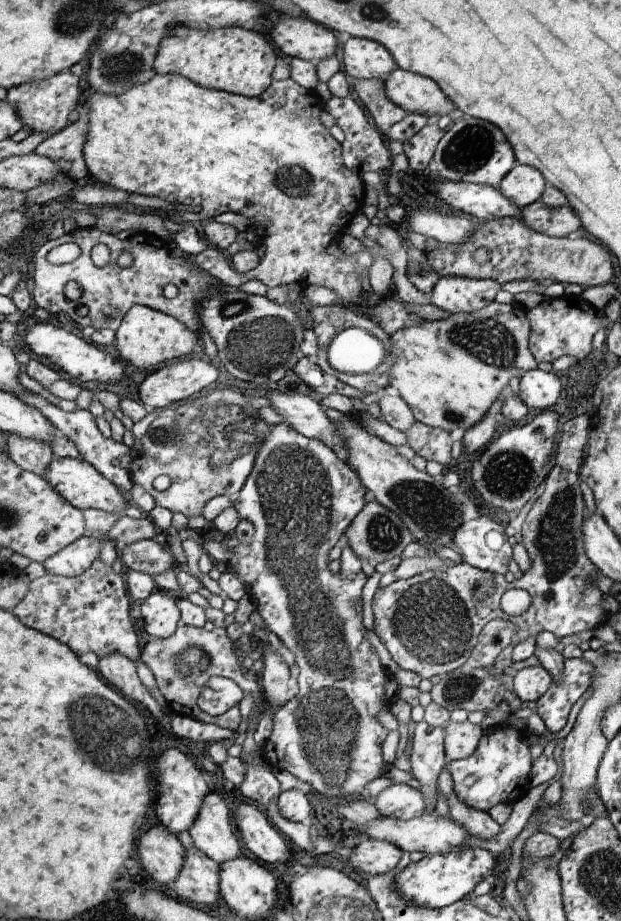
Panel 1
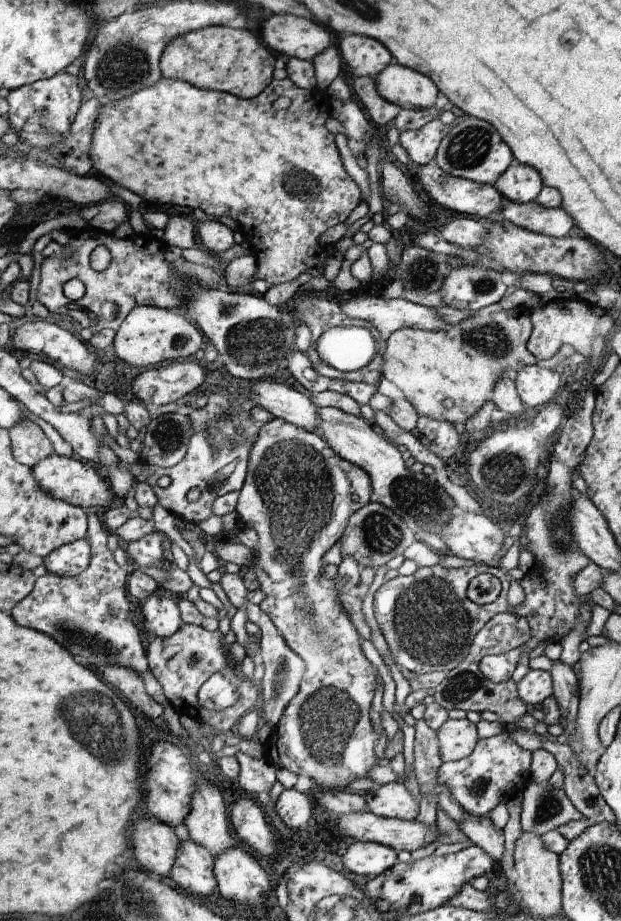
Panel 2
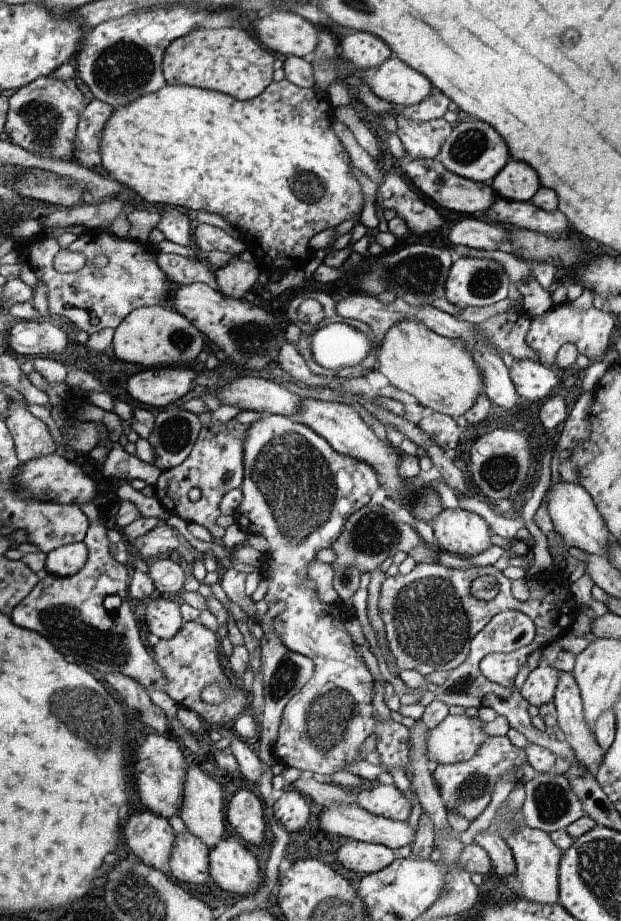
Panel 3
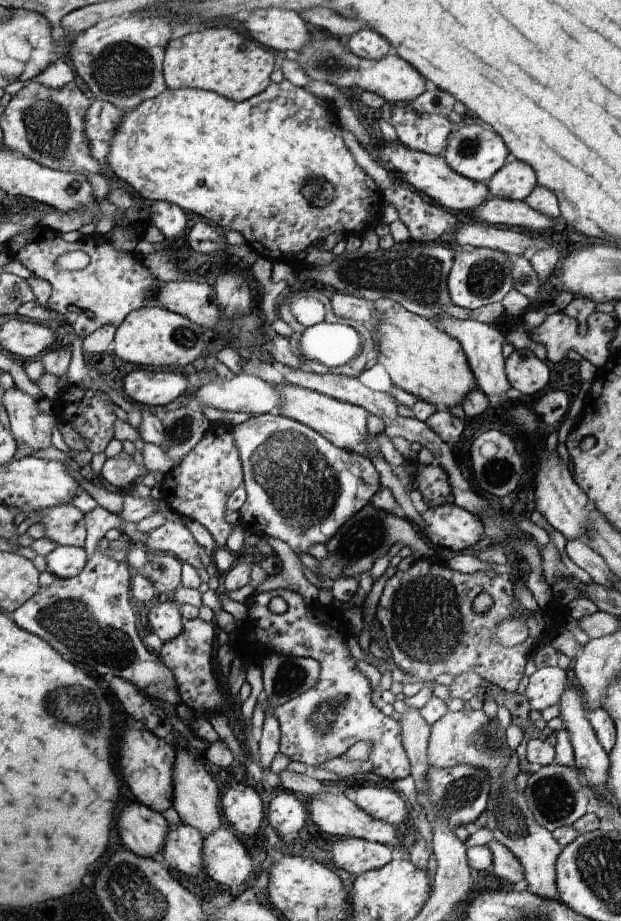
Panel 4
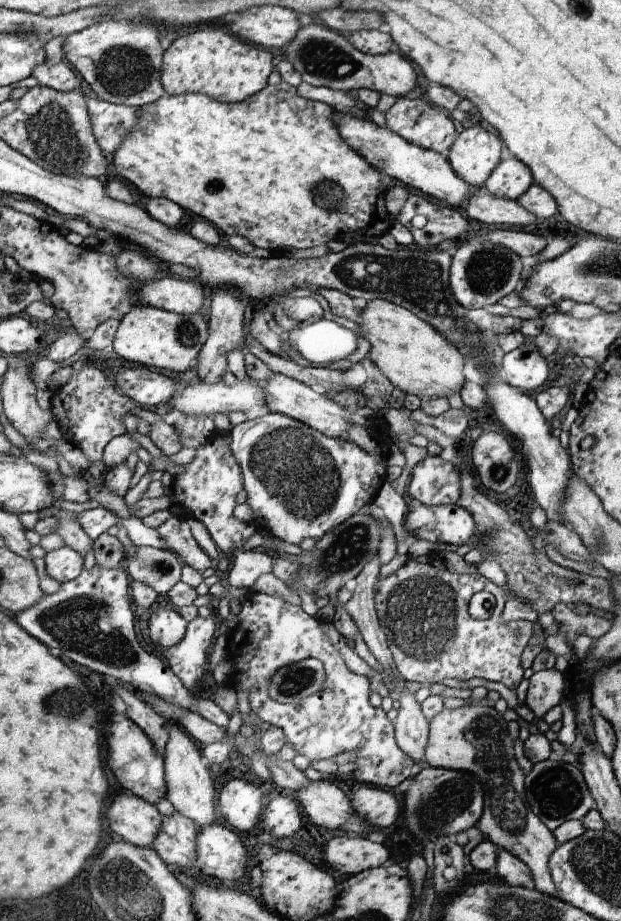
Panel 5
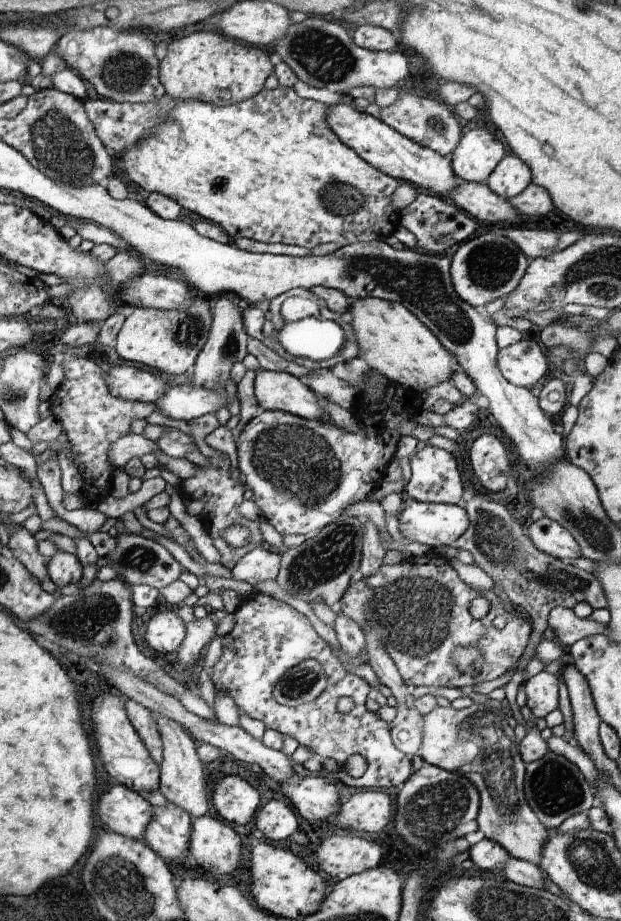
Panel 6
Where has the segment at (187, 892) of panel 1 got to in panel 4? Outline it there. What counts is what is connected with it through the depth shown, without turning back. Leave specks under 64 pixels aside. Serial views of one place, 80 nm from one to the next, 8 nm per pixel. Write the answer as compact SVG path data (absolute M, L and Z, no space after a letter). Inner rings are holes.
M178 823L169 827L168 840L161 850L160 859L172 870L188 876L204 871L204 836L196 827Z

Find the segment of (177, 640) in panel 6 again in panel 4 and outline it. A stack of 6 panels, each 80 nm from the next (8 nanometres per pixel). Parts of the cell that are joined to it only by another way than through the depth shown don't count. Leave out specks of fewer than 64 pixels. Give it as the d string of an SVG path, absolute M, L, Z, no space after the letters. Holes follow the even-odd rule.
M162 598L154 604L148 614L149 629L163 643L172 642L185 630L185 621L178 605L169 598Z

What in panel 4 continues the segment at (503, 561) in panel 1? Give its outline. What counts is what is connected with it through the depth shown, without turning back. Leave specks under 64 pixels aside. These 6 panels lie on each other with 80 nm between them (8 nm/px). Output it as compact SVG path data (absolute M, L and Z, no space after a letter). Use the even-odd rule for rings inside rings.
M454 503L429 507L420 515L425 521L425 531L419 529L420 534L448 550L472 552L472 547L485 537L481 518Z

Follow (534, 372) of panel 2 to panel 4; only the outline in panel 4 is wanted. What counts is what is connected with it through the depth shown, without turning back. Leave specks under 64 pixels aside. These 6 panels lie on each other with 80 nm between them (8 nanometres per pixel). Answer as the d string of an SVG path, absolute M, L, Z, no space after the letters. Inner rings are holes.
M515 349L505 358L508 382L522 394L542 392L550 380L550 369L530 350Z

